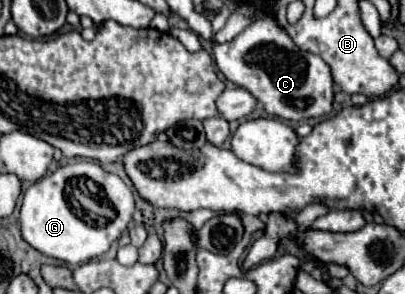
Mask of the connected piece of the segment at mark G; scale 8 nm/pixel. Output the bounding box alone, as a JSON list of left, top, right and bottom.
[20,161,134,265]

